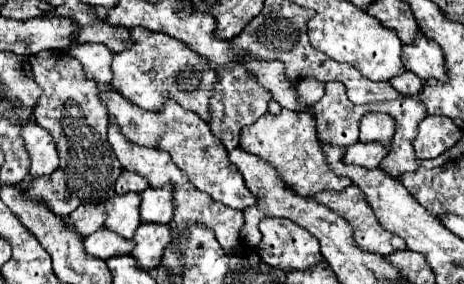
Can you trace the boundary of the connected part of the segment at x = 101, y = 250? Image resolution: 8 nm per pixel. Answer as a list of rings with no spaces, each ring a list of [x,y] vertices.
[[[101,227],[93,235],[85,237],[83,245],[85,245],[85,253],[89,253],[91,257],[101,257],[103,261],[107,261],[109,257],[125,255],[125,253],[129,253],[129,249],[133,249],[133,241],[125,241],[123,237],[117,237],[117,233],[109,231],[105,227]]]

